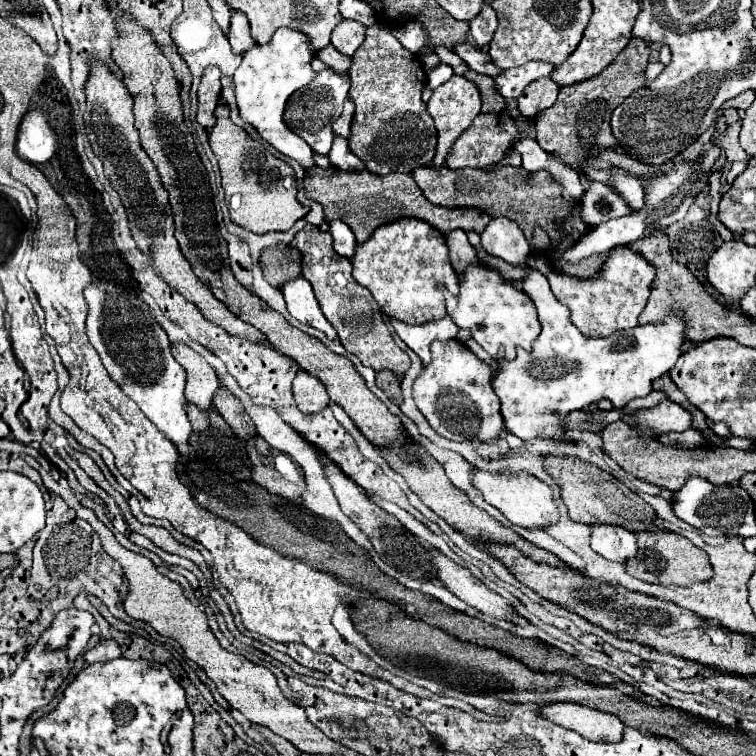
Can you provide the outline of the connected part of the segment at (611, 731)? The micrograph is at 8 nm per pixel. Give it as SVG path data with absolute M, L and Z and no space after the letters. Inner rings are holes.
M576 703L544 705L542 715L564 729L572 729L598 743L618 743L624 735L624 723L616 715Z

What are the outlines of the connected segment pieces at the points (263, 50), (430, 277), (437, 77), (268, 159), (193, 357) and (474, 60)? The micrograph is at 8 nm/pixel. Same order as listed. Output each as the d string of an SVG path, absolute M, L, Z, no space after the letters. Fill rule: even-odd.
M278 29L268 43L254 45L250 51L246 51L242 57L242 65L234 73L234 85L236 85L234 93L242 119L252 123L262 135L262 139L274 145L282 155L298 161L306 171L310 171L316 165L314 151L308 147L308 143L302 137L288 131L282 113L288 97L296 89L312 81L314 75L314 71L310 69L312 59L314 51L310 49L308 37L304 37L300 31L294 29Z
M398 219L378 227L368 243L356 247L352 265L354 279L372 291L380 309L410 325L436 321L446 315L444 293L438 285L446 285L454 295L458 291L458 277L450 265L444 235L420 219Z
M438 63L436 67L428 69L428 87L430 87L430 89L436 89L436 87L444 85L452 75L454 75L454 71L452 71L450 65Z
M220 103L216 107L216 125L210 129L210 147L218 159L222 187L226 193L226 205L230 207L230 217L234 223L254 231L254 233L268 233L268 231L286 231L298 219L306 217L310 211L302 203L298 203L296 193L296 177L294 169L274 157L262 143L252 139L242 127L234 125L230 119L230 107ZM232 197L240 197L238 203L232 207Z
M172 343L172 355L186 369L186 401L202 411L212 409L212 397L220 387L220 381L212 367L188 345Z
M462 43L462 45L456 45L454 51L468 63L470 69L474 69L476 73L484 73L484 75L490 75L490 77L498 77L502 75L502 69L498 69L490 55L484 53L482 49L476 49L472 43Z

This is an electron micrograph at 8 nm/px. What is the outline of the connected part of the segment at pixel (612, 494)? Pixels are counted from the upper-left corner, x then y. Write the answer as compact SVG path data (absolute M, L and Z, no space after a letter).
M546 455L544 459L546 473L556 481L562 493L562 501L568 507L568 515L574 521L592 525L592 523L612 523L622 525L628 531L644 531L654 529L654 509L634 491L630 491L620 479L612 477L610 473L602 471L600 467L586 463L576 457L560 457L560 455Z

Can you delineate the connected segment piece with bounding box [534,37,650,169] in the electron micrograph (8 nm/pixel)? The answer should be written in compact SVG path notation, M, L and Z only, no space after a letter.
M630 37L626 49L598 75L568 87L560 87L556 103L536 115L534 125L538 145L548 153L556 153L564 163L568 163L574 169L578 169L582 159L598 155L602 147L614 149L618 143L610 131L608 123L610 115L630 93L644 87L642 73L646 69L648 57L650 57L648 45L638 37Z

